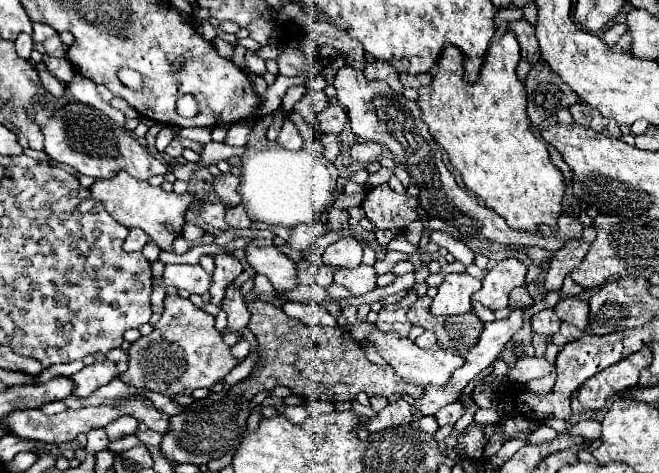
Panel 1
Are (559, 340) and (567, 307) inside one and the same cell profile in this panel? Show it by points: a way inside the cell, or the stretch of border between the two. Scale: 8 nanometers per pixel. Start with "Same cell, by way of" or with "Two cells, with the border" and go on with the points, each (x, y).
Two cells, with the border (561, 323), (567, 322), (568, 324), (576, 326), (576, 328), (579, 328), (580, 330), (586, 332)

